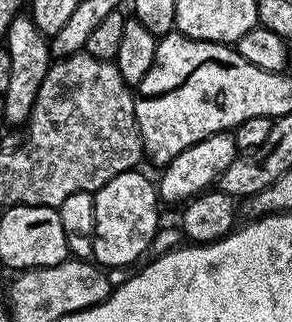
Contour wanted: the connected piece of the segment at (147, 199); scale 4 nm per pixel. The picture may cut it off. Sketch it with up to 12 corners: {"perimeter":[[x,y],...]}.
{"perimeter":[[134,168],[93,194],[92,261],[129,268],[157,235],[154,179]]}

